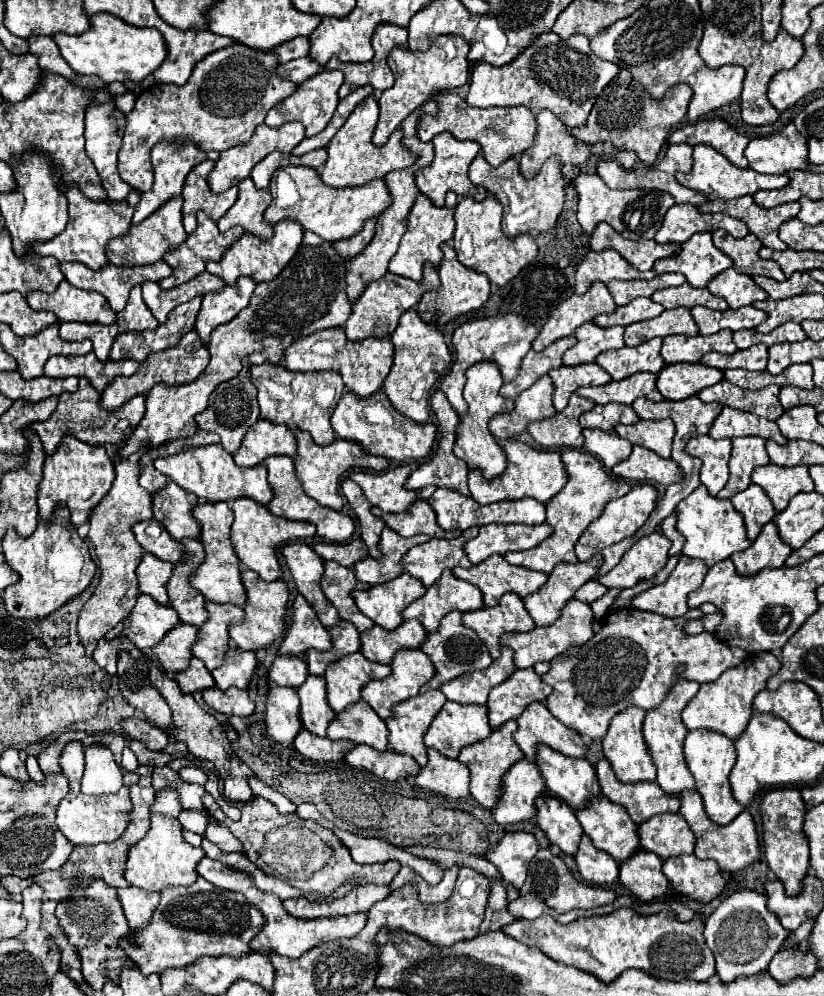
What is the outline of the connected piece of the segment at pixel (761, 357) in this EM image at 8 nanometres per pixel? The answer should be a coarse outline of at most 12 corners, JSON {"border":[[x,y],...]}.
{"border":[[755,344],[735,354],[709,352],[701,364],[765,370],[767,346]]}

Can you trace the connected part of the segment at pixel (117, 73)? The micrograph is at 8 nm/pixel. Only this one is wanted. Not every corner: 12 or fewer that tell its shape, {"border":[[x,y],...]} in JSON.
{"border":[[113,14],[51,36],[77,74],[105,84],[149,76],[167,58],[159,30]]}

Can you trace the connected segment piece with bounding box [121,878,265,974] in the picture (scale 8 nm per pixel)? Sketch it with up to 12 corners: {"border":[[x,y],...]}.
{"border":[[197,878],[163,890],[121,940],[143,974],[243,956],[263,928],[243,894]]}

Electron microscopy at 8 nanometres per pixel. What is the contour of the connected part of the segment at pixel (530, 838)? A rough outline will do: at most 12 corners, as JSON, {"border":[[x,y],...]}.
{"border":[[509,832],[485,852],[503,882],[521,888],[539,844]]}

